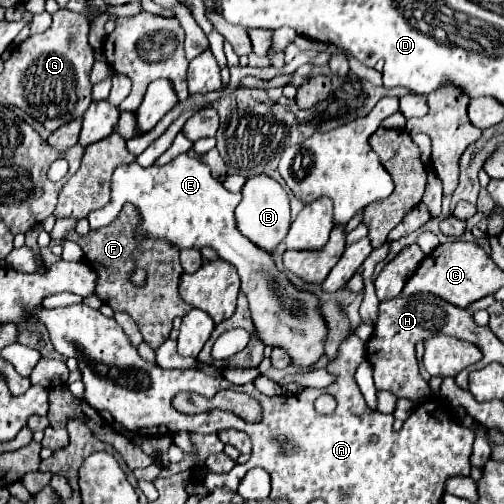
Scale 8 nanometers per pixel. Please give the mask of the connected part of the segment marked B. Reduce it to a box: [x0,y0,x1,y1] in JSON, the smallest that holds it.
[236,175,290,253]

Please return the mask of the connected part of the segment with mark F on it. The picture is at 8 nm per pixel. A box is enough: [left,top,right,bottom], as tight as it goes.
[64,205,192,349]

